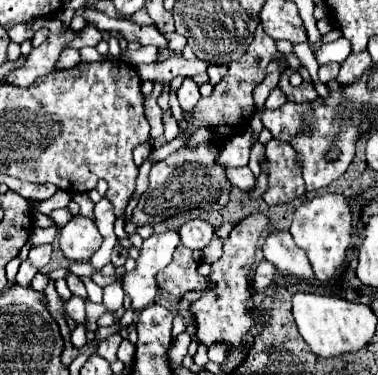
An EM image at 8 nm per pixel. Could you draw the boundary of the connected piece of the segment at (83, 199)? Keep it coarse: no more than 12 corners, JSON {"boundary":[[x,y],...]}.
{"boundary":[[73,193],[81,215],[94,218],[95,204],[87,193]]}

